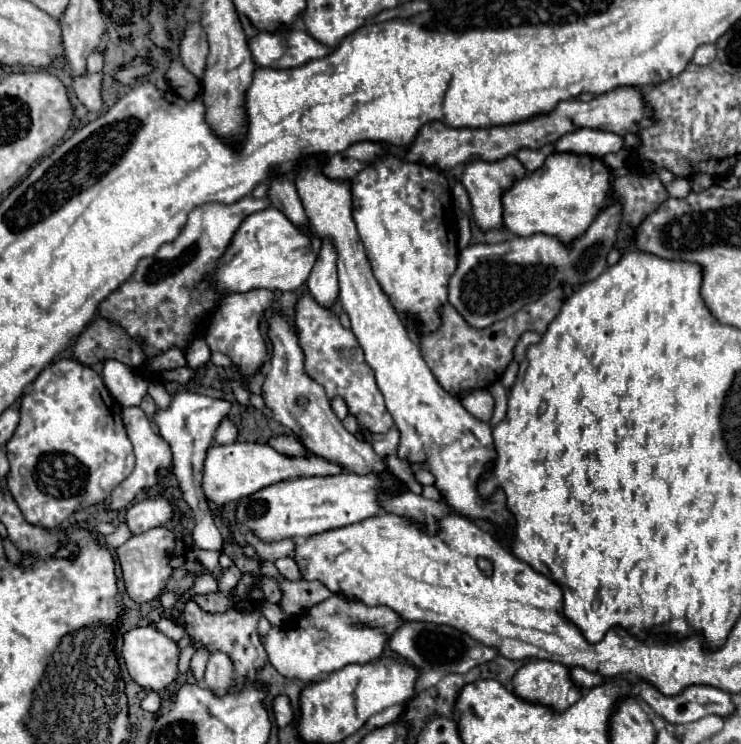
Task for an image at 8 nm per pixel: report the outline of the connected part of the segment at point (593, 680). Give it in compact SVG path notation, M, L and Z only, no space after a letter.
M571 668L571 676L573 676L573 680L577 682L579 688L593 688L593 686L603 682L601 676L597 676L593 672L587 672L583 668Z

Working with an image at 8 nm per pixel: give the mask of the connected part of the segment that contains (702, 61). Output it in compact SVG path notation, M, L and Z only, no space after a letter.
M705 44L705 46L699 46L692 61L699 66L706 66L711 63L713 58L715 58L715 52L717 52L715 44Z

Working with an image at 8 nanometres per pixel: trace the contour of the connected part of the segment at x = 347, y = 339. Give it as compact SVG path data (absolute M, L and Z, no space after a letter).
M303 294L297 298L295 306L295 330L299 338L299 346L305 354L305 374L319 382L325 388L329 400L341 396L349 408L349 412L357 418L361 430L383 434L389 432L395 424L391 414L385 408L383 396L375 384L375 376L371 366L363 358L363 350L355 338L355 334L341 326L339 318L331 308L323 308L315 302L315 298Z

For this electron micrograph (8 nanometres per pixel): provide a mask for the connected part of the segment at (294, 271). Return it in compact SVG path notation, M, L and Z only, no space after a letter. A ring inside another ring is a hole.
M273 206L261 212L247 216L237 232L231 238L225 254L215 262L215 272L205 278L215 284L217 292L233 294L233 292L249 292L255 288L267 290L297 290L307 282L315 258L319 254L321 240L313 234L307 234L303 228L293 226L279 210Z

